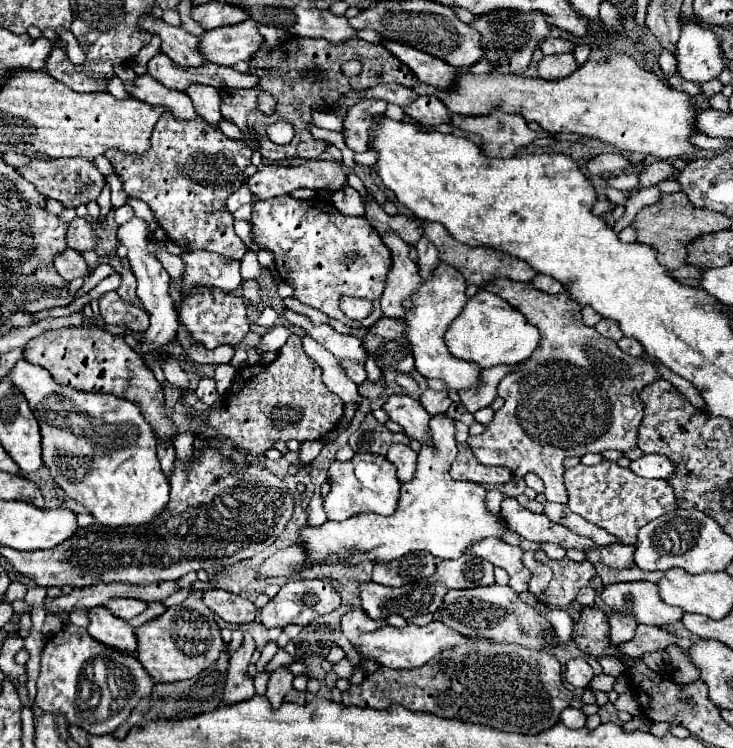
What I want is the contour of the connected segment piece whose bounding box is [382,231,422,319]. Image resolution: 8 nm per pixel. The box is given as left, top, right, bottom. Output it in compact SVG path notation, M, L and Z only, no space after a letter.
M394 231L382 235L384 245L390 249L392 267L386 277L386 287L382 293L382 311L384 317L402 319L406 309L402 307L402 299L412 295L420 287L418 265L410 259L410 245L402 241Z

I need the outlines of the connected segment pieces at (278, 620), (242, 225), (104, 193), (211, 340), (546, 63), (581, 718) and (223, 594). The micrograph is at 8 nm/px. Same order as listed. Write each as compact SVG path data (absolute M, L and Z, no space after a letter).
M314 579L314 581L288 581L274 599L270 599L266 603L266 607L260 611L260 621L264 627L272 629L272 627L280 627L284 629L286 625L298 623L298 625L308 625L312 623L316 617L332 613L334 609L340 607L340 593L336 591L336 587L332 587L330 581L322 581L322 579Z
M234 221L234 231L236 235L246 243L248 249L252 249L252 239L250 239L250 223L248 221Z
M104 185L104 189L101 191L98 199L96 200L99 207L100 207L100 216L99 219L101 222L104 222L113 208L113 205L111 203L111 191L108 185Z
M202 287L196 293L184 293L178 303L178 319L190 333L190 337L204 349L216 349L220 345L236 347L250 331L244 299L236 293L226 293L216 287Z
M564 53L564 55L550 55L550 57L542 57L538 63L538 77L542 79L564 79L568 75L572 75L578 69L578 63L574 59L572 53Z
M566 707L562 713L560 713L560 723L570 727L570 729L582 729L584 723L586 723L586 715L580 711L580 709L572 709L572 707Z
M214 589L214 591L204 593L204 603L216 615L220 615L226 623L232 623L232 625L250 623L256 619L256 607L252 601L248 601L240 595L232 595L228 591L222 591L222 589Z

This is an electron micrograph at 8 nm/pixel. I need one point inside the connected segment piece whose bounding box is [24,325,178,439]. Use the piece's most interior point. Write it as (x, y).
(88, 358)

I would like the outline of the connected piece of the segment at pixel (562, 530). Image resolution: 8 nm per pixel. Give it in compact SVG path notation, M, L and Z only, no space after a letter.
M506 497L502 501L502 509L500 509L500 515L504 515L504 523L508 523L508 527L518 533L522 539L528 539L528 541L548 541L548 543L556 543L556 545L562 545L564 549L592 549L594 543L592 539L586 539L586 537L580 537L572 531L568 531L566 527L558 525L558 523L552 523L548 517L542 515L536 515L524 507L518 505L516 499L512 497Z

